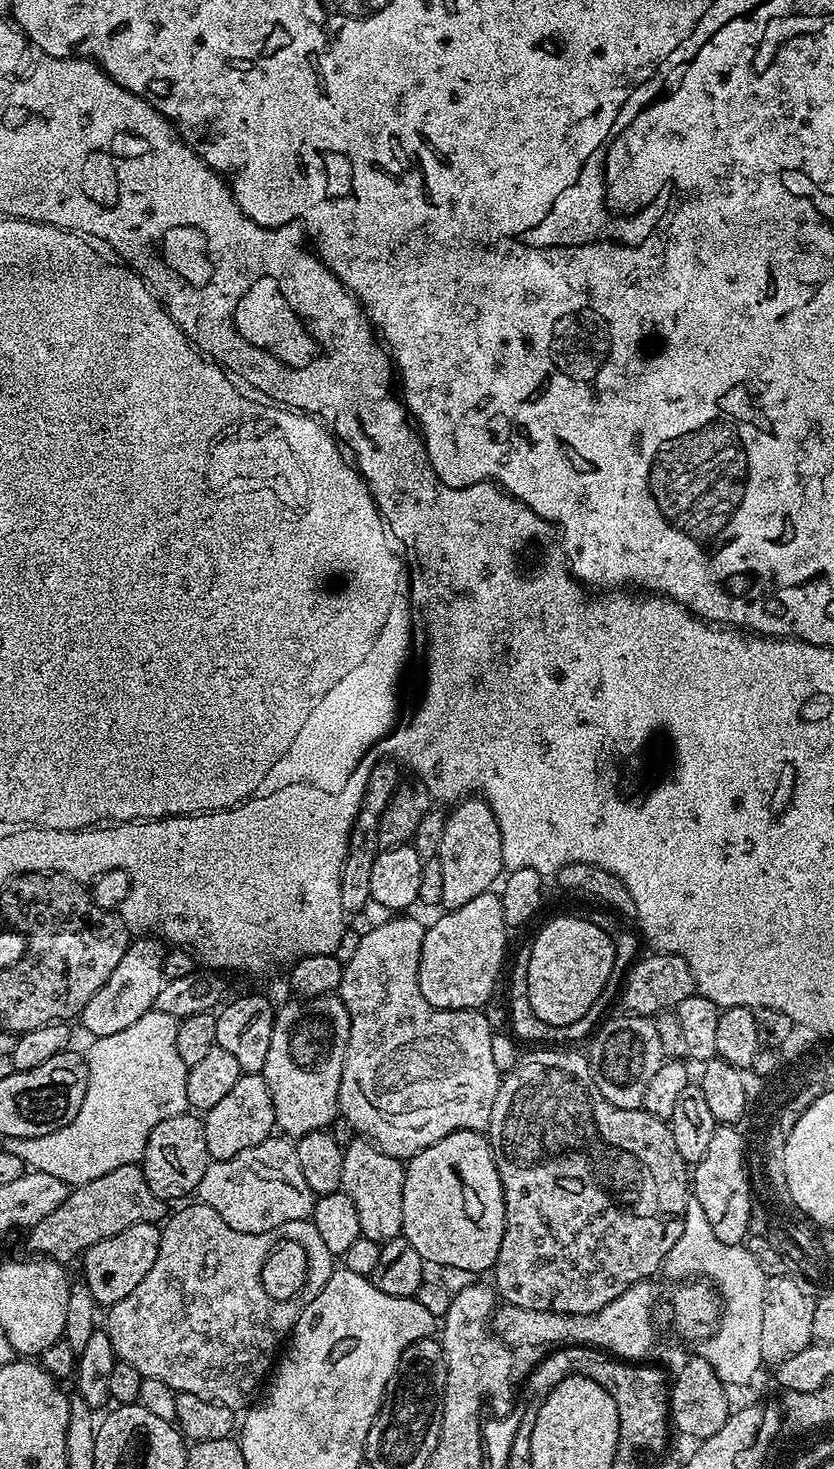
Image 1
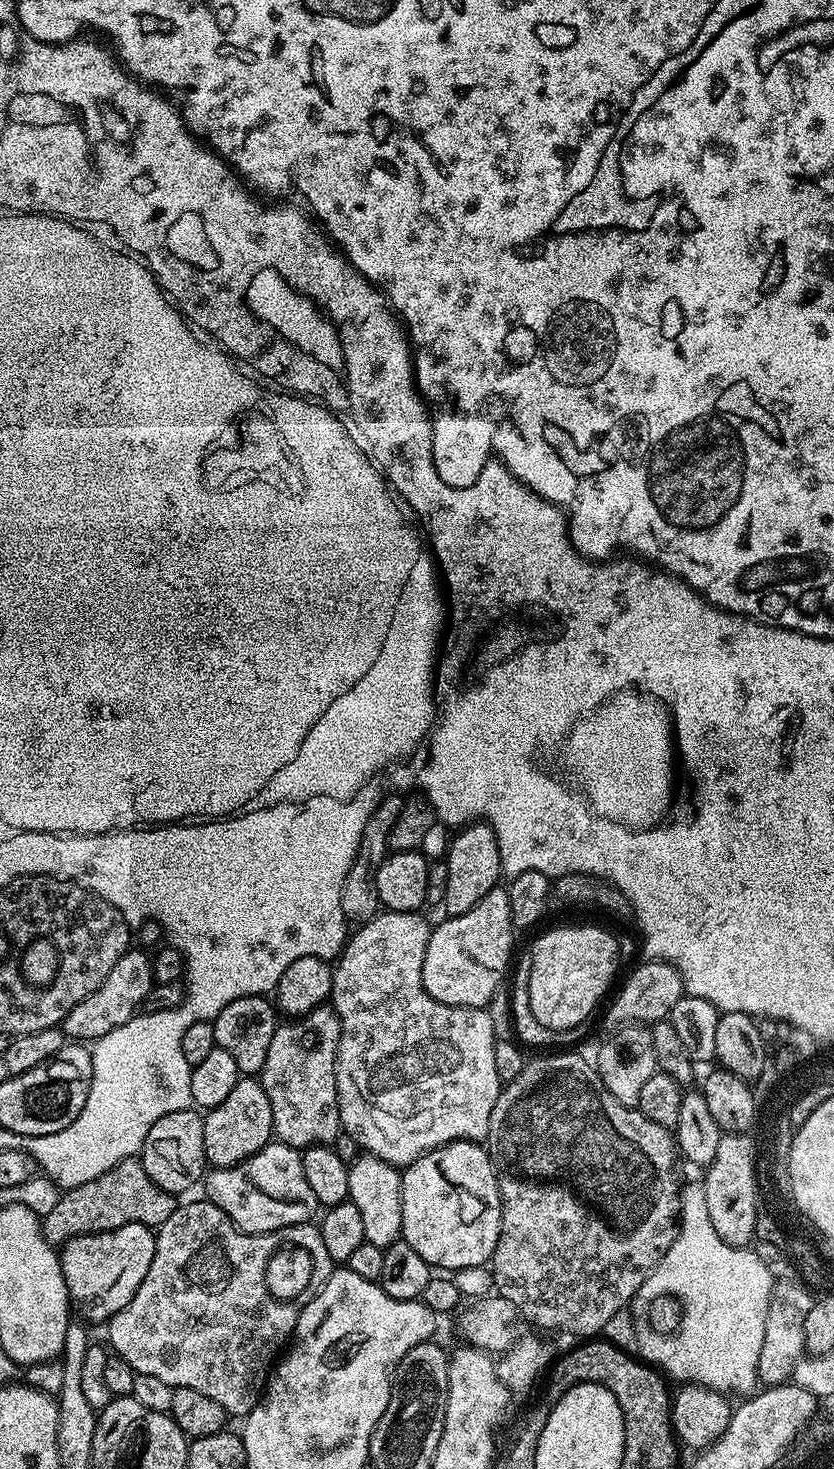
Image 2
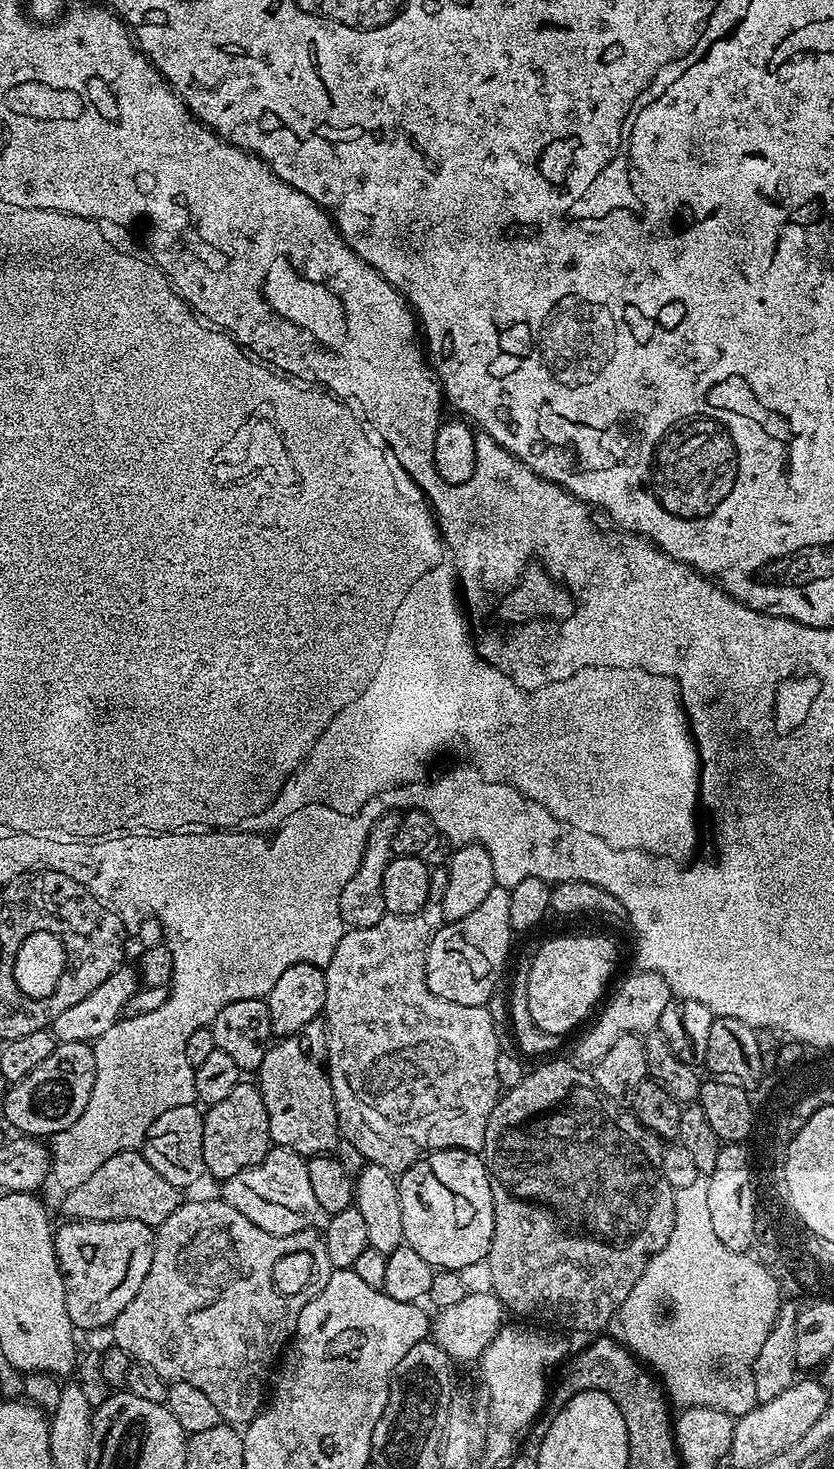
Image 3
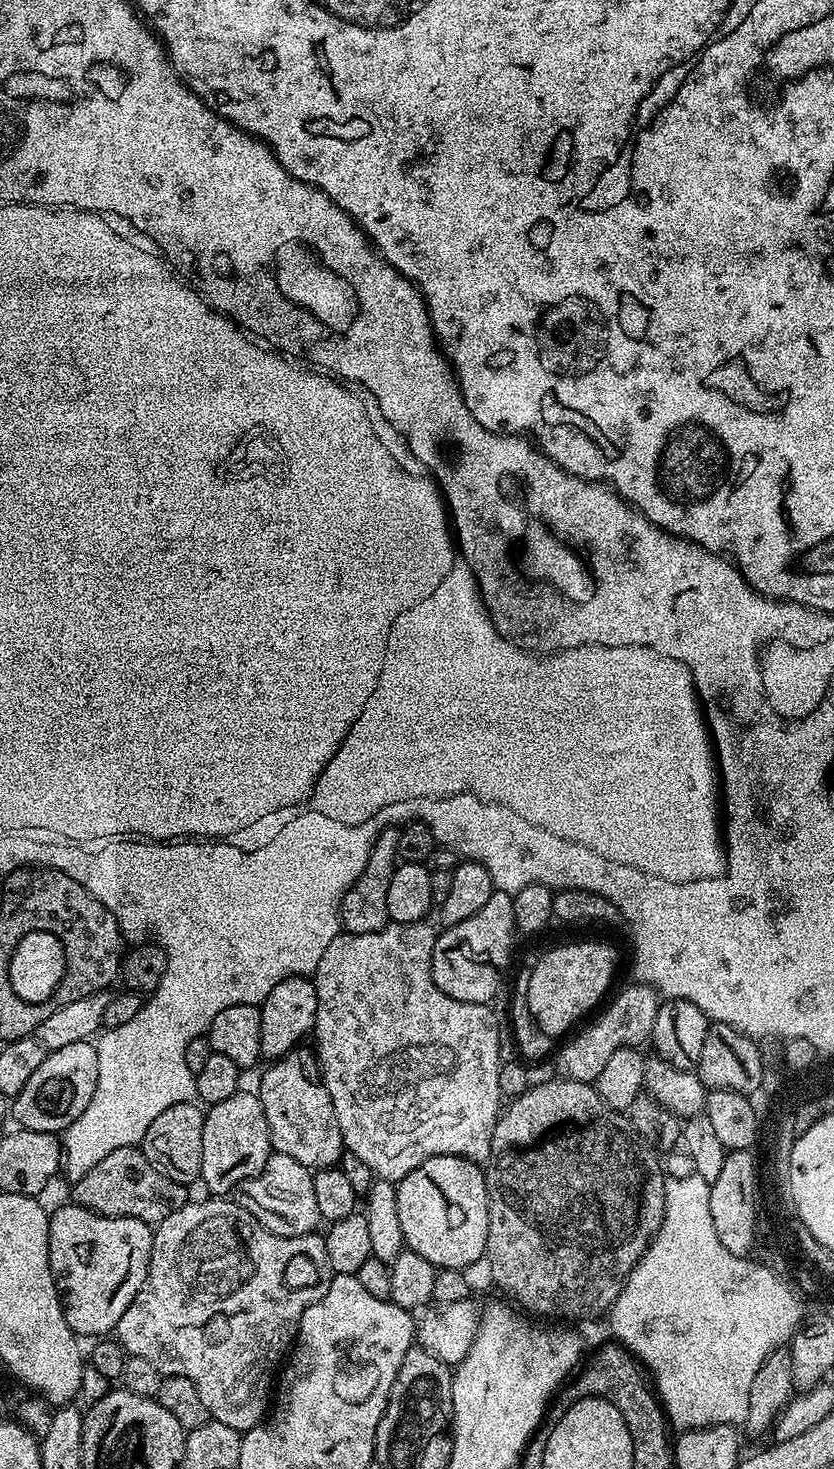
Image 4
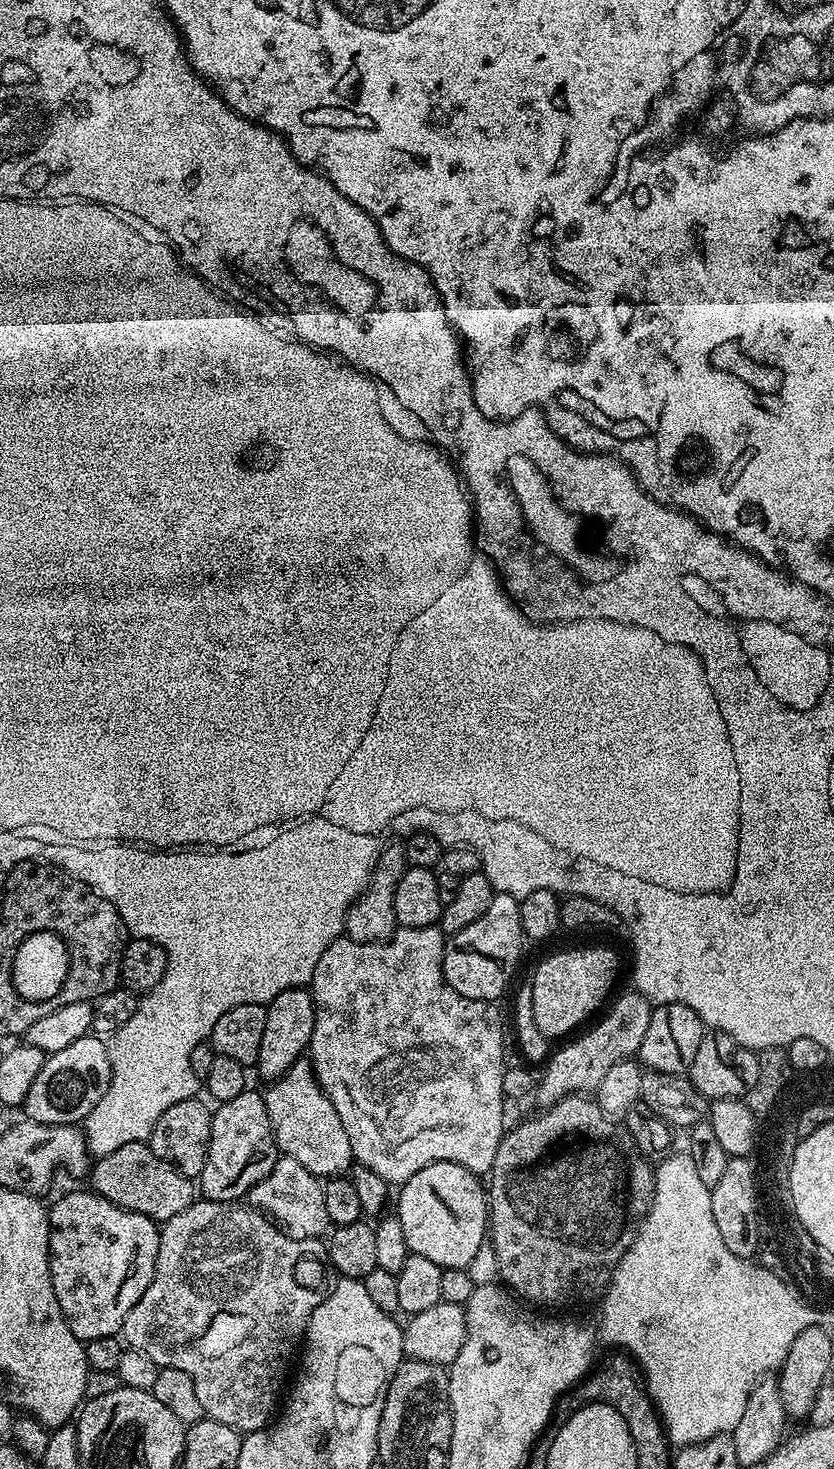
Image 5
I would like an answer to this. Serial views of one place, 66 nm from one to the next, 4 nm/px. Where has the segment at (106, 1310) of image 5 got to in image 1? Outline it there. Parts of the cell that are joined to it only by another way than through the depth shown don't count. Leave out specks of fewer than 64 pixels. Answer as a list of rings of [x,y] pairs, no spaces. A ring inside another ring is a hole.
[[[135,1224],[122,1230],[122,1234],[114,1234],[114,1238],[106,1238],[85,1250],[82,1280],[97,1305],[111,1306],[122,1302],[122,1298],[126,1298],[126,1294],[146,1278],[146,1270],[150,1270],[150,1266],[154,1266],[154,1258],[158,1258],[160,1234],[161,1229],[157,1225]]]

